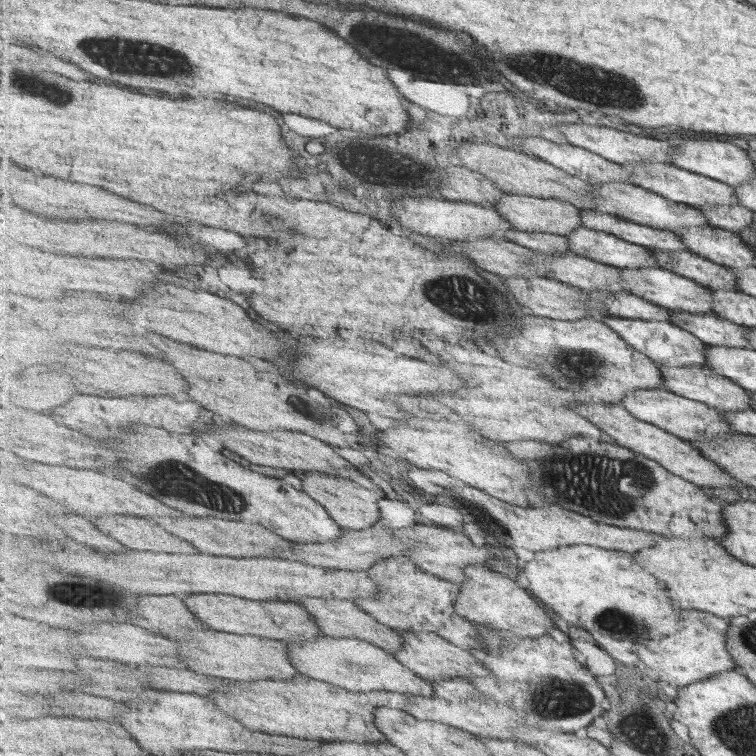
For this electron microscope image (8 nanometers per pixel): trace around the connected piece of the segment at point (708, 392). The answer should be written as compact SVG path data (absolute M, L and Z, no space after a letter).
M659 366L663 372L663 386L668 391L680 394L685 398L690 398L699 402L704 402L709 406L723 411L747 410L752 408L752 394L750 390L737 386L729 378L715 374L707 367L663 367Z

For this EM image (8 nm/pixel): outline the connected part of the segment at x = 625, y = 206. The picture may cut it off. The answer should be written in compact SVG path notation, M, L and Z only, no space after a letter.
M594 183L594 193L598 196L597 208L599 208L599 210L609 212L622 219L627 219L640 225L668 229L669 231L674 232L677 232L677 230L685 230L686 228L691 228L695 225L711 225L709 221L704 220L705 216L701 214L701 210L692 205L669 200L660 194L654 193L653 191L633 183Z

